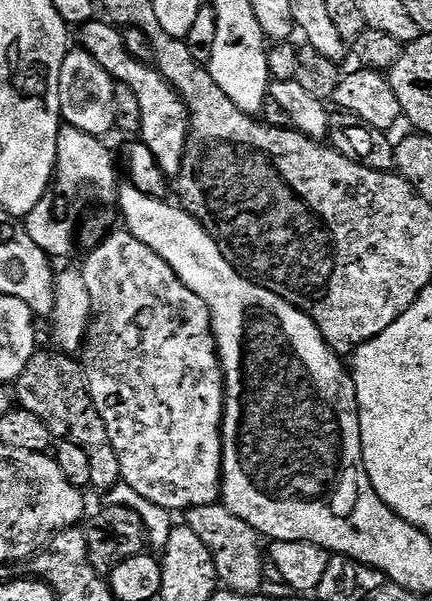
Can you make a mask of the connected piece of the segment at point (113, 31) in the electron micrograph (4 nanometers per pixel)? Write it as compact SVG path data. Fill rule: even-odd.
M97 18L79 25L78 32L79 47L82 51L90 54L90 58L94 58L94 62L98 62L102 70L110 73L113 81L130 86L130 90L138 94L138 107L142 109L139 143L146 145L150 154L154 154L158 166L169 178L179 177L190 131L188 107L184 105L183 98L173 90L170 82L166 82L166 78L156 71L153 65L143 64L132 57L130 50L126 50L123 31L117 25L107 19Z

